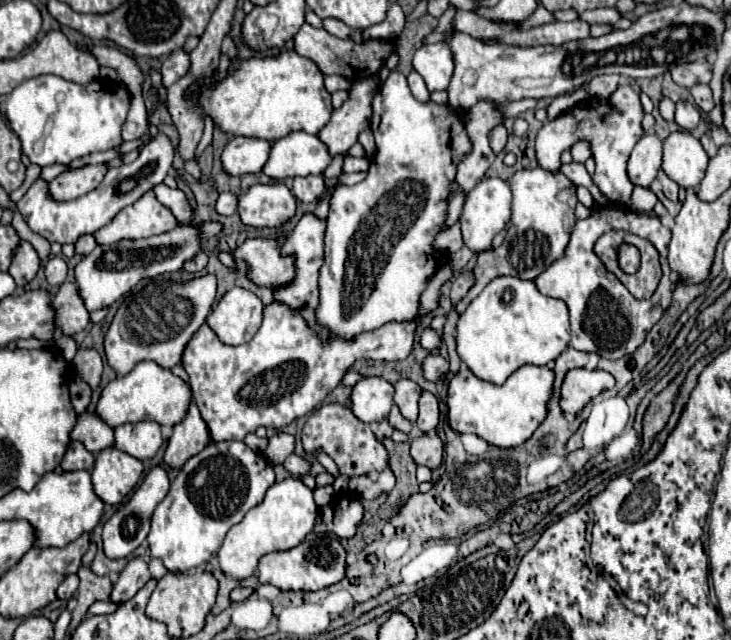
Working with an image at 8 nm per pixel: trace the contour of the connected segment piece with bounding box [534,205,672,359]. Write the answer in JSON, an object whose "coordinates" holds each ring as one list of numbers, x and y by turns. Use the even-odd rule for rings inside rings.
{"coordinates":[[604,207,604,209,592,209,588,219,576,221,570,243,566,247,566,255,552,263,538,279,534,281,540,293,562,299,570,309,570,327,572,327,572,341,570,345,584,353,598,353,604,359,620,359,628,353,634,353,646,339,648,331,660,321,662,313,668,309,672,301,672,279,670,279,670,267,666,261,668,255,668,241,670,241,670,229,660,223,660,219,652,217,640,217,634,211,626,207],[612,229,624,229,630,231,642,239,648,239,660,253,662,263,662,279,656,287,656,293,648,301,634,299,628,291,624,291,624,285,606,271,600,259,596,259,596,253,592,251,594,243,600,235]]}

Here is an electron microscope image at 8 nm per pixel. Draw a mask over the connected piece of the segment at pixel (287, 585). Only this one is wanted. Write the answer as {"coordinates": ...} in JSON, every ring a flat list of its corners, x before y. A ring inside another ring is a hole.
{"coordinates":[[312,533,290,551,276,551,264,555,260,559,256,575,260,583,270,583,282,591,318,591,346,577,346,549,342,547,338,537]]}

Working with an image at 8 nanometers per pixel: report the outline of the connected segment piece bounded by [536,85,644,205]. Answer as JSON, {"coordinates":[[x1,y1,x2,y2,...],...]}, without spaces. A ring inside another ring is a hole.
{"coordinates":[[618,85,616,91,610,93,610,97,596,99,594,103,580,101,570,111,558,115,554,121,544,123,544,127,538,131,536,153,538,153,540,167,548,171,558,171,562,151,570,149,576,141,586,141,596,161,596,173,592,177,594,183,614,203,628,205,634,185,628,179,626,161,630,157,630,151,638,143,638,139,644,135,642,117,644,117,644,109,640,103,640,93,636,93,630,85]]}

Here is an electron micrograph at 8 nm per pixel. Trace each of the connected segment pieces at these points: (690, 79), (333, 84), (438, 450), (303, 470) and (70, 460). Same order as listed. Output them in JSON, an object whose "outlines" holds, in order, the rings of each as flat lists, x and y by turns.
{"outlines":[[[694,61,694,63,674,63,670,65,672,79,682,87,692,87,698,83,710,83,712,67,708,61]],[[330,75,324,81,326,81,326,89,330,93,334,93,338,89,350,89,350,81,346,77,340,77,340,75]],[[428,433,428,435,416,435,412,439,412,447,410,447,410,455,416,461,416,465,424,465,430,471,438,469,442,463,442,455,444,455,444,445,440,441,440,437,436,433]],[[290,455,290,457,284,461,284,469,286,469,292,477,302,477,302,475,308,473,310,465,308,465,306,459,302,459,302,457,298,457,298,455]],[[72,441,60,467,64,471,80,471,80,469,92,471,94,469,94,455,88,449,84,449,84,445,80,445,80,441]]]}

